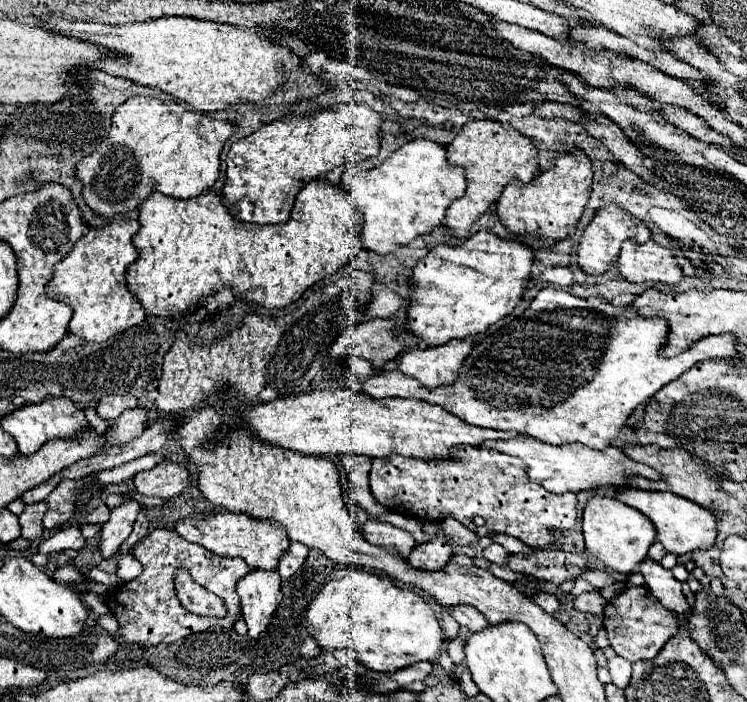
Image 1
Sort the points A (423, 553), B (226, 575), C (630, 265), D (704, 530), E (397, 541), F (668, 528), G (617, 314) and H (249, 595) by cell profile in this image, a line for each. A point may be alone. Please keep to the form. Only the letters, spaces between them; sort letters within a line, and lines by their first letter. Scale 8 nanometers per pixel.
A
B
C
D F
E
G
H

